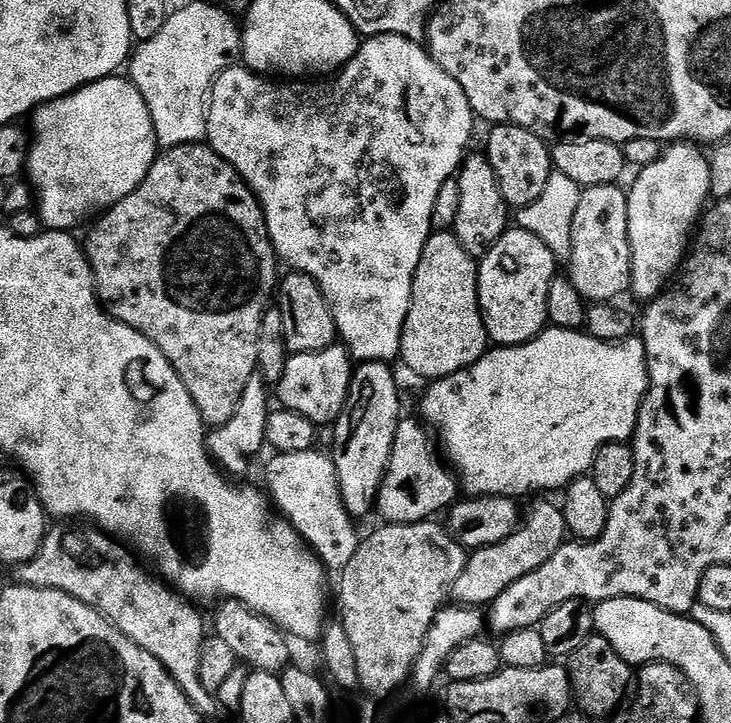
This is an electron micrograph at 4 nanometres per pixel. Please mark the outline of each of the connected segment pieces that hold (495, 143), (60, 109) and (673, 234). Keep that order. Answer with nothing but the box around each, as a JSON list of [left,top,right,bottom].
[[486,124,554,210],[26,74,158,233],[627,142,709,302]]

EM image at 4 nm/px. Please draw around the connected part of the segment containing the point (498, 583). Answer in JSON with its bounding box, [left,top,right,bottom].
[451,498,569,608]

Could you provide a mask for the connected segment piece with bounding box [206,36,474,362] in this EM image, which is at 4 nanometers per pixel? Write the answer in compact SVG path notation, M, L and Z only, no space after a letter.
M369 36L356 49L351 62L327 82L281 82L279 79L251 72L243 66L227 68L222 74L218 74L212 87L212 95L208 98L206 140L223 160L234 166L240 179L258 198L266 218L266 230L270 234L270 242L279 263L289 264L287 267L291 271L306 274L314 278L314 282L318 282L334 314L339 339L348 349L353 361L392 362L392 359L400 356L402 330L412 301L414 274L418 270L422 250L433 233L434 201L438 199L438 190L442 190L442 186L446 186L446 182L459 173L460 165L469 155L468 143L472 140L472 124L474 125L472 107L470 102L466 102L466 94L462 94L462 86L458 86L458 82L454 82L454 78L450 78L450 74L446 74L446 70L442 70L438 62L434 62L427 47L421 46L417 41L407 40L404 36Z

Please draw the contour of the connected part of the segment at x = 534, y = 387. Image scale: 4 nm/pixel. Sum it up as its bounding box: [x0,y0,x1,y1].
[419,327,648,498]

